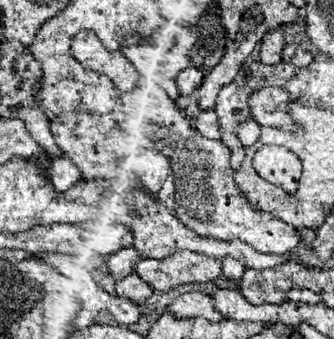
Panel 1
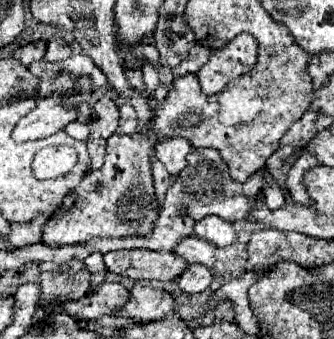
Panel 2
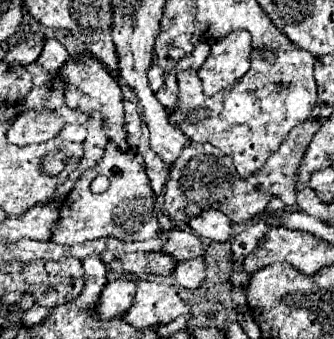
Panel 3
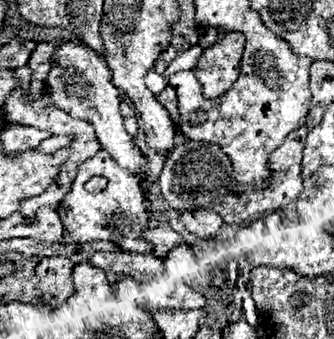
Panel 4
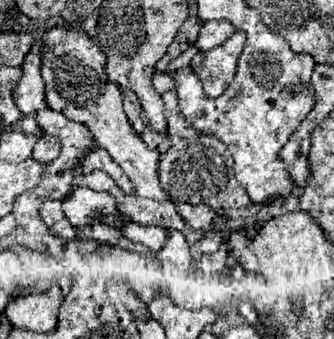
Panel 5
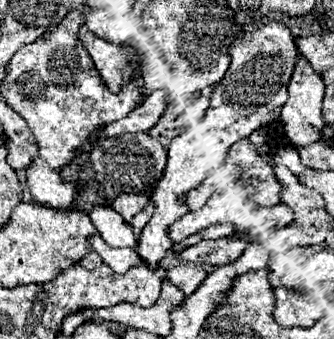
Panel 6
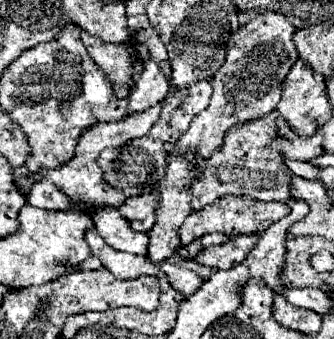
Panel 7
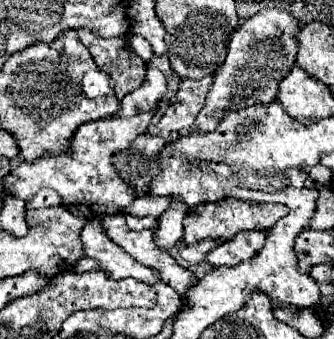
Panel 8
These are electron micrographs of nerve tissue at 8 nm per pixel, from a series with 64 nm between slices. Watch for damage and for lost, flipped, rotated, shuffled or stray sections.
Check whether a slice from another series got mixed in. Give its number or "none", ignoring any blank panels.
none

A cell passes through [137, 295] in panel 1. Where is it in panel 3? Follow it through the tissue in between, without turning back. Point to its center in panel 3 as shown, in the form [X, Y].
[191, 275]

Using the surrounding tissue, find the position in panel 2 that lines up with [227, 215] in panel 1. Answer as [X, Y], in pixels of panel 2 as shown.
[104, 211]

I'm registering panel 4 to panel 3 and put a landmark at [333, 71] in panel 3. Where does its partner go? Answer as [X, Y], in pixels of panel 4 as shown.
[328, 73]

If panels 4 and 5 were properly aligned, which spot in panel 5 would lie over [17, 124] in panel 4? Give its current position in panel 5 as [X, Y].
[17, 123]

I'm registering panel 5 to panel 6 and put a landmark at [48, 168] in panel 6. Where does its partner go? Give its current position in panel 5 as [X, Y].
[277, 173]

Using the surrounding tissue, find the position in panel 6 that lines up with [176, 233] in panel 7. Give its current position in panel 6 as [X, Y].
[173, 229]

